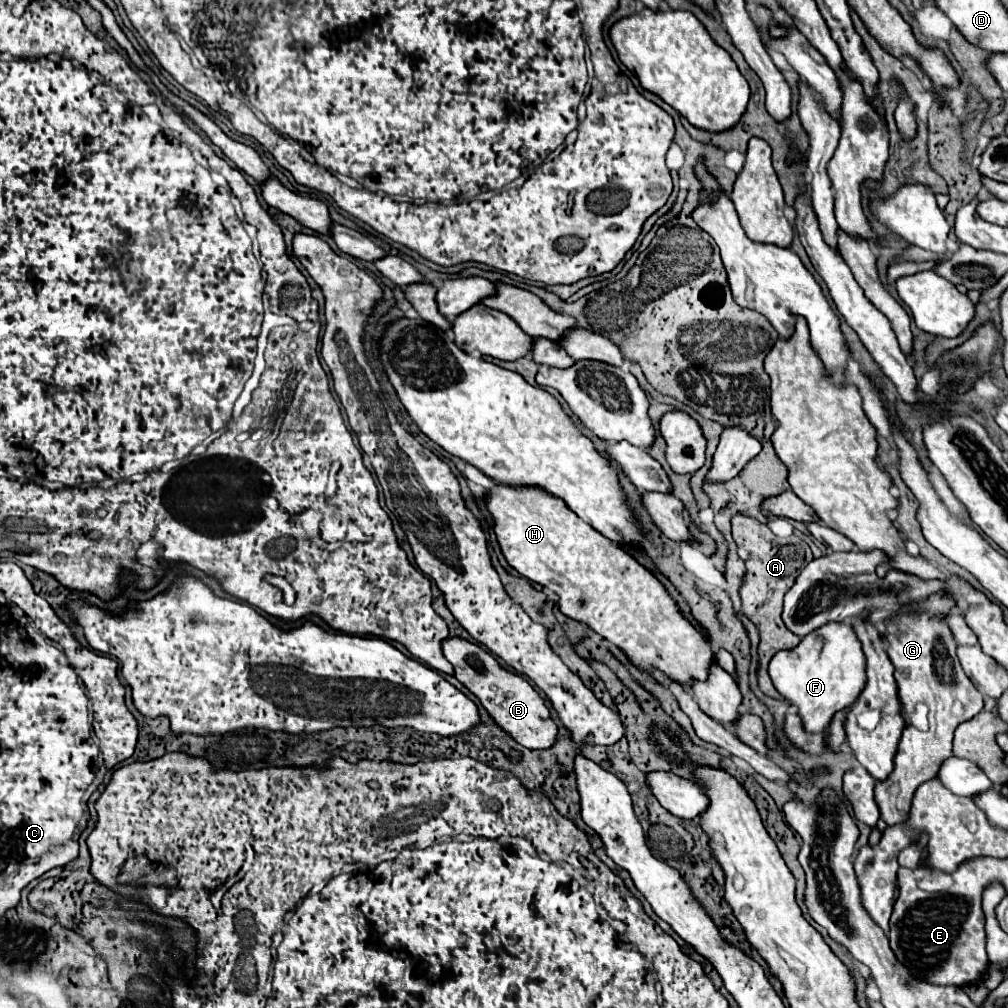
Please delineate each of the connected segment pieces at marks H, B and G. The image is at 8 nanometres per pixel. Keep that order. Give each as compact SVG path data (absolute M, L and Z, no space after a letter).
M494 481L494 487L484 497L484 505L494 519L494 533L506 561L526 579L554 591L560 597L558 607L564 615L590 625L606 641L618 645L632 659L632 663L646 671L658 669L682 685L690 685L690 679L706 679L706 669L714 659L714 653L698 629L682 617L664 585L622 547L616 547L614 541L596 533L594 527L576 517L572 509L564 507L566 503L560 497L550 495L542 487L506 485Z
M448 637L442 641L444 657L452 663L456 679L474 693L480 703L488 709L488 713L502 725L506 733L510 733L520 745L528 749L548 749L556 743L558 727L550 719L550 711L544 705L542 697L534 691L534 687L514 671L502 667L490 651L484 651L476 643L462 637Z
M936 593L932 595L928 601L920 603L916 607L916 613L910 615L902 615L902 617L894 617L892 621L886 623L886 637L890 641L888 647L888 657L894 665L894 679L898 683L898 695L900 701L904 705L904 715L908 719L908 715L914 711L916 703L926 703L930 707L930 729L928 731L920 731L914 725L906 725L898 751L896 751L896 761L894 761L894 771L888 775L886 781L876 781L876 803L880 809L880 817L888 823L888 825L896 825L902 823L908 817L910 811L910 801L912 801L912 793L918 789L918 785L922 785L924 781L934 777L934 769L952 755L952 733L958 727L958 723L972 719L974 715L978 715L984 707L982 695L980 691L974 687L974 683L966 677L966 673L962 671L958 657L956 657L956 641L950 633L950 629L946 627L946 623L940 621L940 617L944 613L948 613L954 607L954 599L950 593Z

